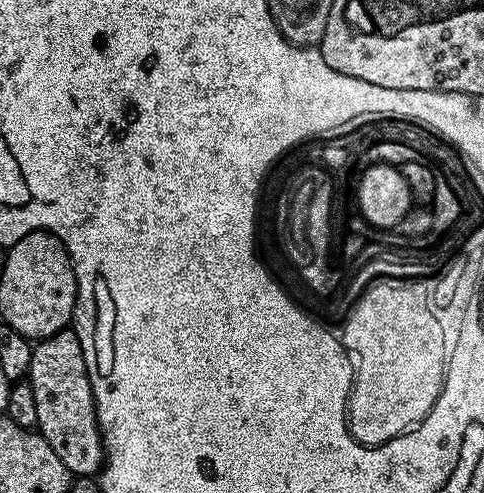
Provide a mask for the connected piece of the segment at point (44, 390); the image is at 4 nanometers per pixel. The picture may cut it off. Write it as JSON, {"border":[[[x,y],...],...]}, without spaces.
{"border":[[[65,328],[59,330],[54,336],[39,339],[32,346],[26,381],[32,385],[34,405],[38,411],[35,429],[46,440],[46,444],[50,444],[50,448],[54,448],[58,460],[62,460],[62,464],[66,464],[69,474],[73,476],[99,475],[106,461],[104,439],[100,436],[100,425],[96,419],[94,392],[92,391],[86,360],[82,352],[82,344],[78,340],[75,329]]]}

